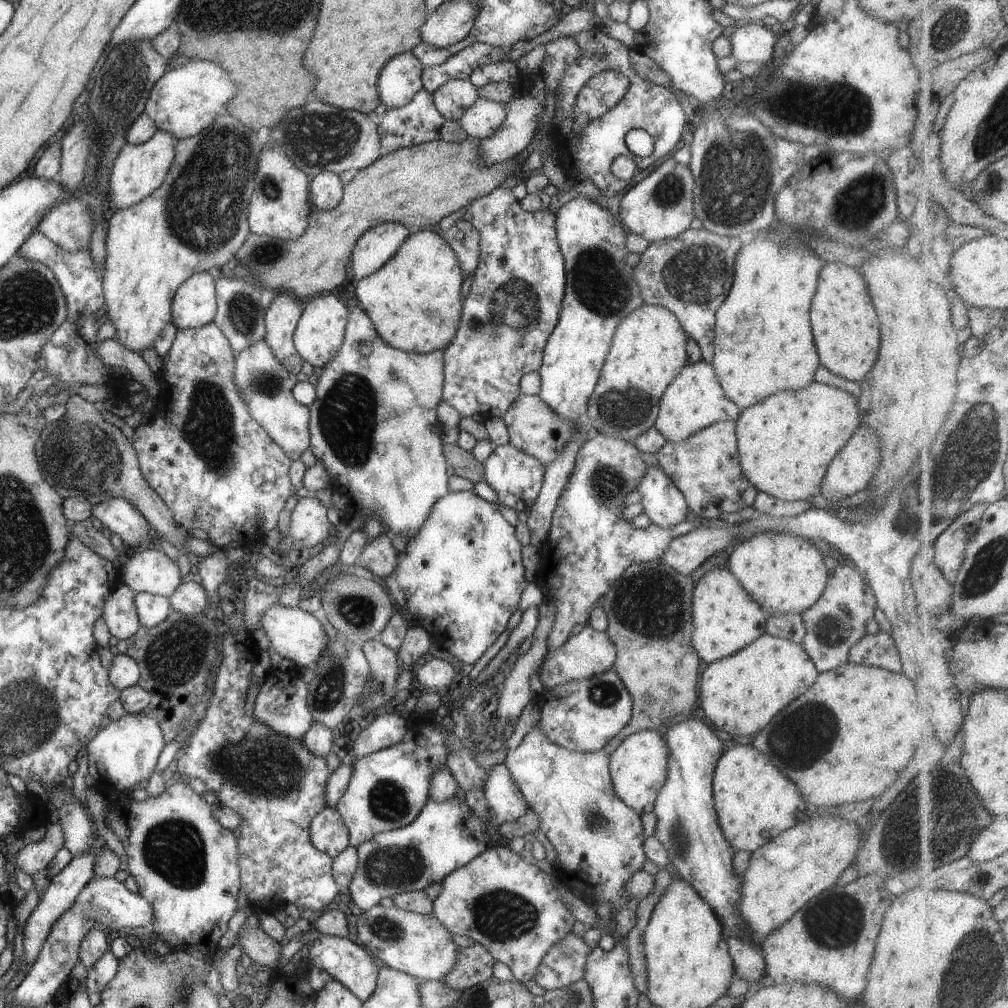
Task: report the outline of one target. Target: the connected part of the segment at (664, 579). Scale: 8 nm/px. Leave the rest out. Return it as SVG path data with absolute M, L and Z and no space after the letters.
M662 562L631 564L627 568L628 572L624 571L624 576L620 576L620 580L616 580L616 584L612 584L612 588L608 588L608 592L602 596L602 608L608 616L608 628L605 631L617 650L613 669L617 671L633 700L632 718L607 744L610 746L610 754L632 733L648 729L664 730L665 723L673 716L680 713L690 716L689 713L697 702L704 663L692 646L694 620L690 600L693 597L694 582L688 576L680 576L680 572L672 572L673 568L668 566L669 564Z

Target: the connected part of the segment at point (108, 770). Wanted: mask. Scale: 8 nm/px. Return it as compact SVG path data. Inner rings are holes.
M126 713L122 718L113 720L98 731L98 734L86 745L88 752L88 770L95 776L104 776L110 785L119 789L129 789L130 786L150 778L158 766L158 757L166 746L164 735L158 721L152 716L141 713Z

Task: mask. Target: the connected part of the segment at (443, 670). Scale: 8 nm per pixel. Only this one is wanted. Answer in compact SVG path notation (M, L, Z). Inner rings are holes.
M428 656L418 664L414 673L414 684L420 683L430 690L438 690L443 694L454 680L454 676L456 676L456 670L453 664Z

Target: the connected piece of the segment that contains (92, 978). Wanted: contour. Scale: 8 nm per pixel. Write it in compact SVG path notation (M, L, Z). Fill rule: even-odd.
M108 949L90 968L86 990L92 1006L98 1006L105 986L116 976L119 959Z

